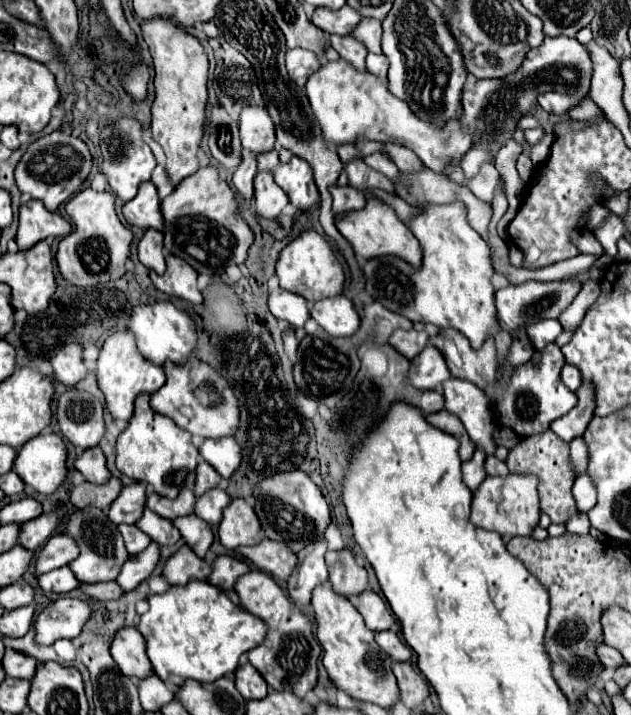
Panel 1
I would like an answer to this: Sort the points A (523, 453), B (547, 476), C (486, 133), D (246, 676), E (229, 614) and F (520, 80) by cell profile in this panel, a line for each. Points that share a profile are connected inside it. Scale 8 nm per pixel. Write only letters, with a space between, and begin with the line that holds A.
A B
C F
D
E

